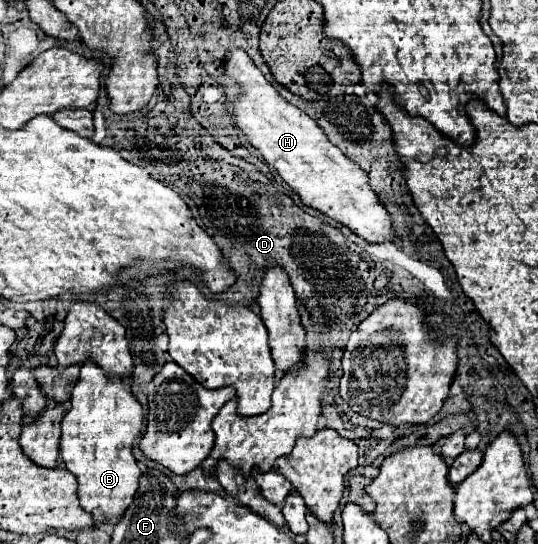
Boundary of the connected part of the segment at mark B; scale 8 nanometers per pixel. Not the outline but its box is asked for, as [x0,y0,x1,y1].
[60,362,144,524]

